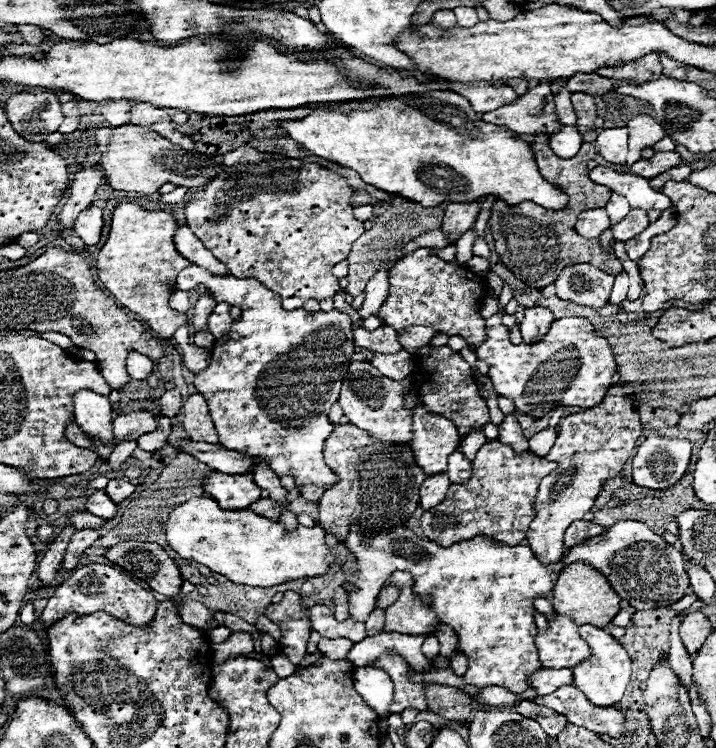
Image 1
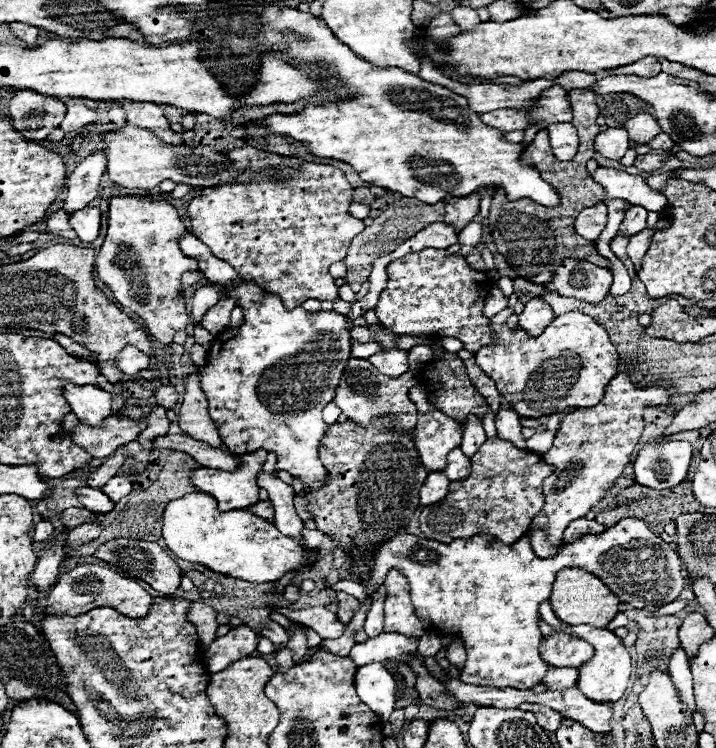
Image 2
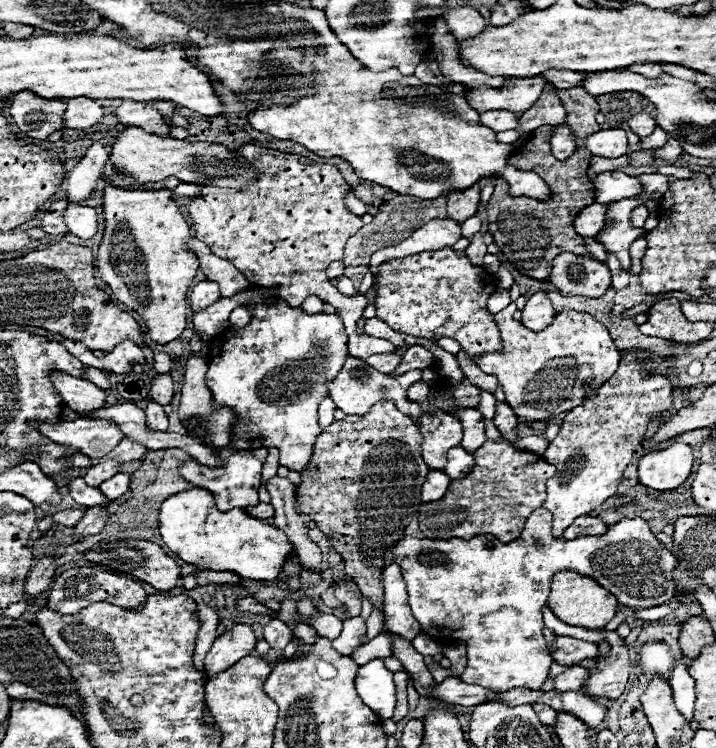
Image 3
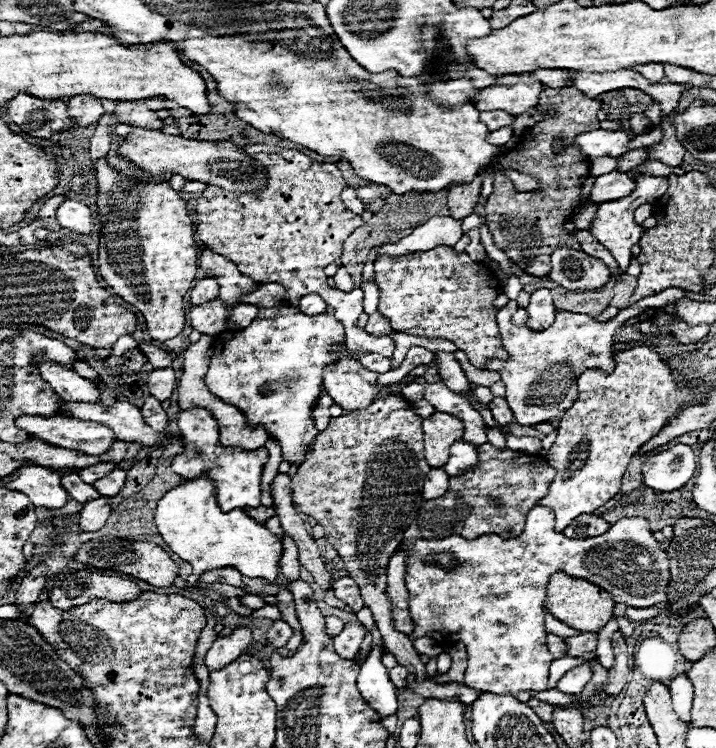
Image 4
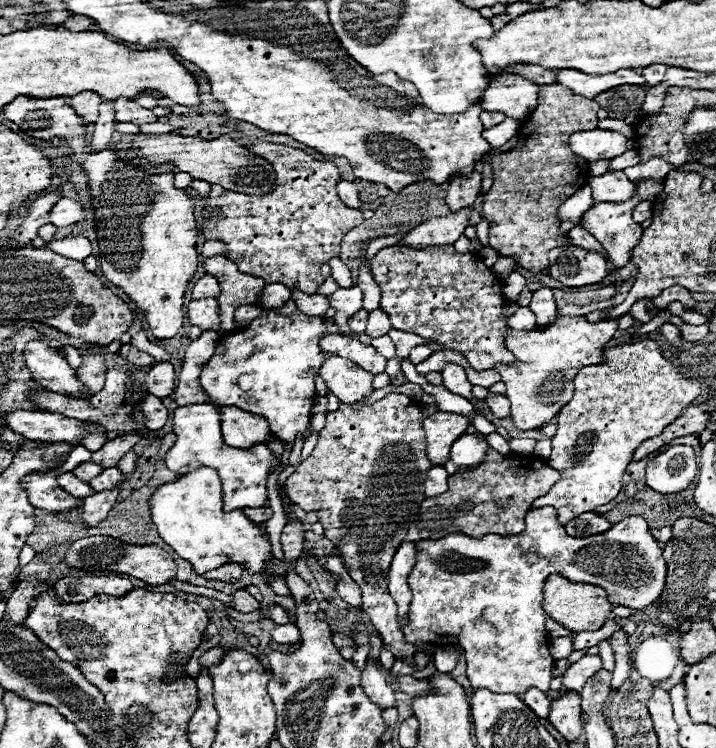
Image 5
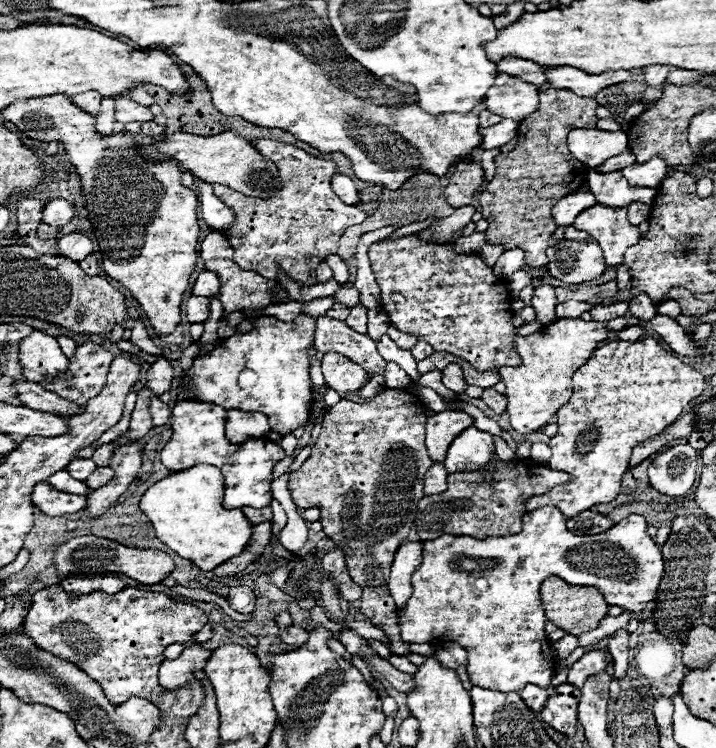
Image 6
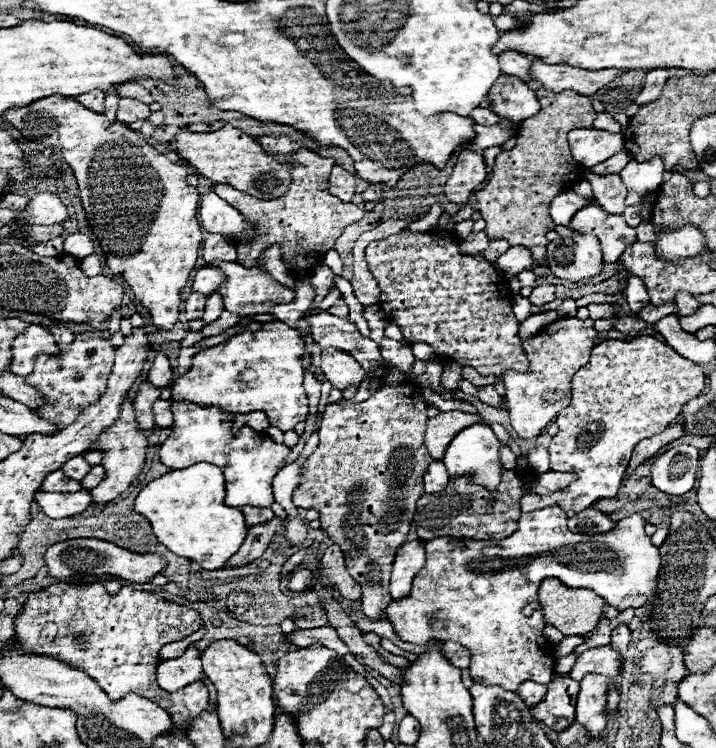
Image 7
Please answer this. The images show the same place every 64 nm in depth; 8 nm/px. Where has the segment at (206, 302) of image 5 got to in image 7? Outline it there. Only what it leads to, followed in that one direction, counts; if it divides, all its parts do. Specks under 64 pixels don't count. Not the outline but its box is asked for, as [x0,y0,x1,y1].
[184,292,206,320]

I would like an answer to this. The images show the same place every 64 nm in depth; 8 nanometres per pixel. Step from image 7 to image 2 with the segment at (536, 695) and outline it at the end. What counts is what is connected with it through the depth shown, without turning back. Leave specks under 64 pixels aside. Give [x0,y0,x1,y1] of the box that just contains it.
[520,704,562,732]

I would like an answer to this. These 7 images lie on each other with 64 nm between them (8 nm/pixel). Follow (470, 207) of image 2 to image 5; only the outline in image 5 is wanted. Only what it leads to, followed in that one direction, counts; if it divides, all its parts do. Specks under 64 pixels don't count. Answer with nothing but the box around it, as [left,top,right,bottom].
[446,170,482,212]

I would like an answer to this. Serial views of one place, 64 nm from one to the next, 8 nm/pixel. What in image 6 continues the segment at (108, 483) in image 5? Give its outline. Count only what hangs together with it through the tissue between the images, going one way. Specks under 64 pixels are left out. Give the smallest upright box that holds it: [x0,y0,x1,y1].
[86,466,114,490]

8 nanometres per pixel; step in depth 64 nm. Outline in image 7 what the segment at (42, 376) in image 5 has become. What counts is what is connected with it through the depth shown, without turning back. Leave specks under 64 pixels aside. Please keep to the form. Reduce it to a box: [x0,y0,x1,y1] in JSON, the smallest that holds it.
[10,324,58,376]

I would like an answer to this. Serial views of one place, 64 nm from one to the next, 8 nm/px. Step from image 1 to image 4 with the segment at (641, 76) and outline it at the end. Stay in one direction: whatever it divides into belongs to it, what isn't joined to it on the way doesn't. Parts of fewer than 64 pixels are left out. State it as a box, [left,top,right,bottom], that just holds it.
[631,64,664,82]

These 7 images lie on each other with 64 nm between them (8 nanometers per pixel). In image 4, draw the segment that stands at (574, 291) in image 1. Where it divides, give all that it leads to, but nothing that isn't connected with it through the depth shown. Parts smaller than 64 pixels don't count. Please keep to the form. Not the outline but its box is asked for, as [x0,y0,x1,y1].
[550,248,610,290]

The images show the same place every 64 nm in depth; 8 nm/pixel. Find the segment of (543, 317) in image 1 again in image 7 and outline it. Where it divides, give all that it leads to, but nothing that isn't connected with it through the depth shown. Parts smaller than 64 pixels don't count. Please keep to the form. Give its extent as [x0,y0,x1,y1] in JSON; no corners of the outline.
[530,284,556,306]

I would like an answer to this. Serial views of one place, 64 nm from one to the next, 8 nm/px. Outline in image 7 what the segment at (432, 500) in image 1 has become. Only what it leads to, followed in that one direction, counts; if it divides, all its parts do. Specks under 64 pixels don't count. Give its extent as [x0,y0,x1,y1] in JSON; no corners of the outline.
[424,460,450,492]

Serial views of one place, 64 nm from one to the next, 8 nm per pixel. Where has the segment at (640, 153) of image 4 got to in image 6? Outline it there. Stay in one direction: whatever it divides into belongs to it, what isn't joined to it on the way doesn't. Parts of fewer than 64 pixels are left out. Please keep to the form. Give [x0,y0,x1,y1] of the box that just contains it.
[596,150,636,174]

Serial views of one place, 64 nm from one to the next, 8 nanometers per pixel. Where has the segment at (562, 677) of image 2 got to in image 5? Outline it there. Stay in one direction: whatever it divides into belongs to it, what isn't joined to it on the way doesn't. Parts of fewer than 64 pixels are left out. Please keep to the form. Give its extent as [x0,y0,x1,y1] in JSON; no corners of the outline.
[562,656,602,692]

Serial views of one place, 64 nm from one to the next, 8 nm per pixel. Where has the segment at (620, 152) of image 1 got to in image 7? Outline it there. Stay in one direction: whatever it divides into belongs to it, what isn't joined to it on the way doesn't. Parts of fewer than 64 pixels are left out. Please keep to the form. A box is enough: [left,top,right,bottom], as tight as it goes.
[568,128,624,166]

